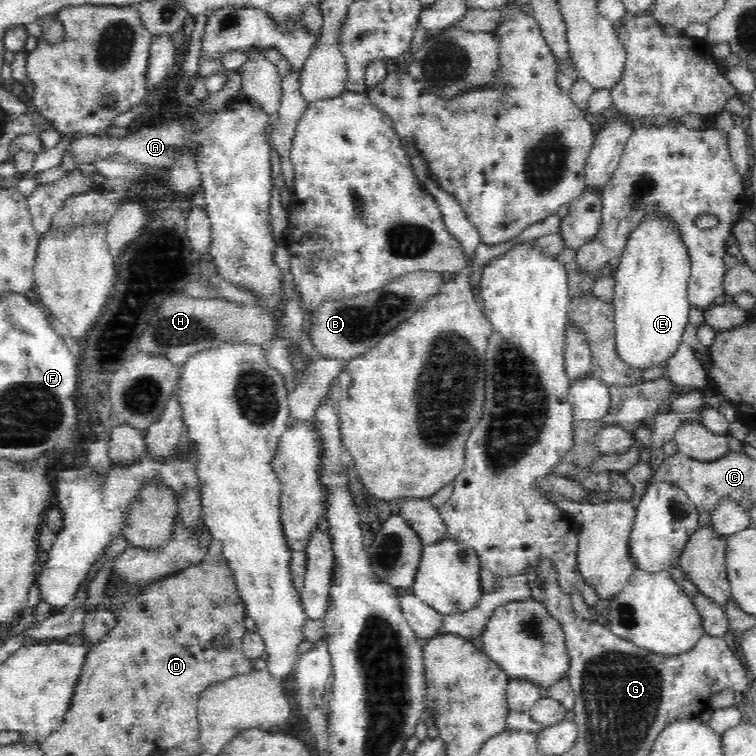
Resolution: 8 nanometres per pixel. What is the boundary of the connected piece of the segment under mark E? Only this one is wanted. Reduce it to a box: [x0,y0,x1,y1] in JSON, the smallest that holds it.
[612,211,691,368]

